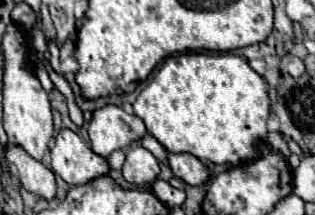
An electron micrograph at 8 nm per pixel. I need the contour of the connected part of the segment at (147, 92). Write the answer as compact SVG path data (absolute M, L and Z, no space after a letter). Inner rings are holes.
M182 53L162 63L136 97L134 113L170 153L190 153L216 165L240 165L258 153L256 143L266 137L270 97L266 81L244 57Z

